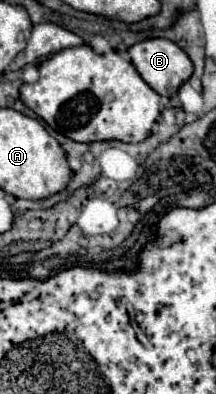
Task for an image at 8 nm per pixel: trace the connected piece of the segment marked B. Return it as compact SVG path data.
M166 38L138 42L128 52L146 84L166 98L172 98L194 72L190 56Z

